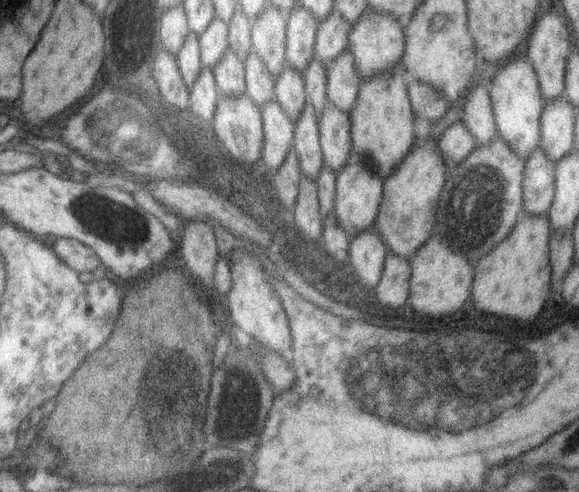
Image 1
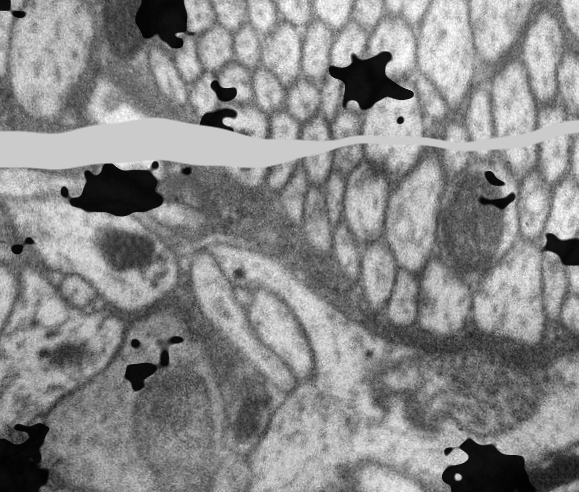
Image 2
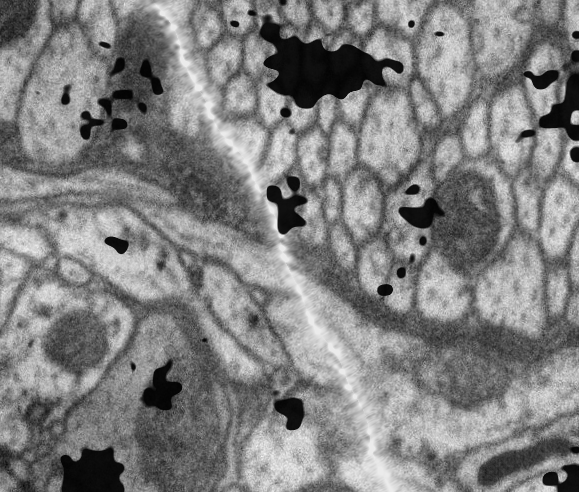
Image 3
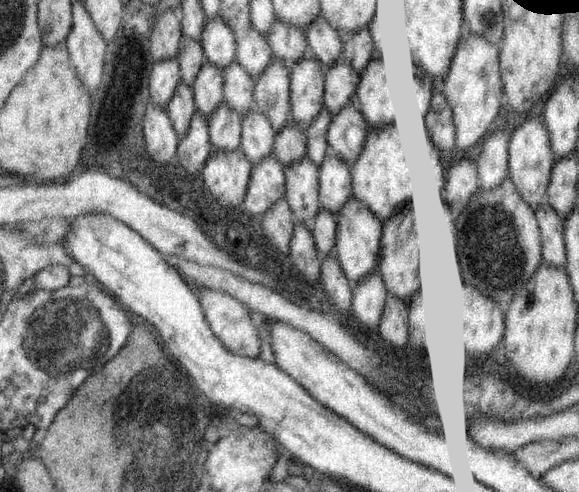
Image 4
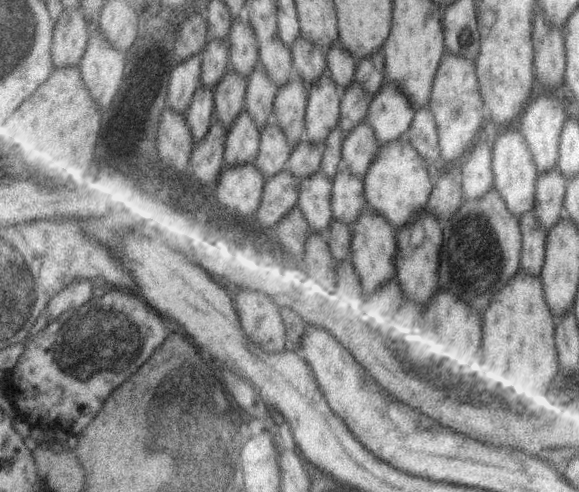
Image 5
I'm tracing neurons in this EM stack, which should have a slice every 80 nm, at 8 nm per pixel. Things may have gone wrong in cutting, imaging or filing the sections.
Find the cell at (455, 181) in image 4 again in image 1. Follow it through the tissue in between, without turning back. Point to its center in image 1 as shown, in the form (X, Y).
(457, 143)

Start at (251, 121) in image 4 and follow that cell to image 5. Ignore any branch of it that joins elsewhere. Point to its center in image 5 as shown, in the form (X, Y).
(273, 156)

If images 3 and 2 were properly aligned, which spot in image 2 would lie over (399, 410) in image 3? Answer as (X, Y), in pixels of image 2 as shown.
(401, 420)

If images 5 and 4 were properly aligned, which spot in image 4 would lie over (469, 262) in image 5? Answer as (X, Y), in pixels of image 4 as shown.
(492, 268)

